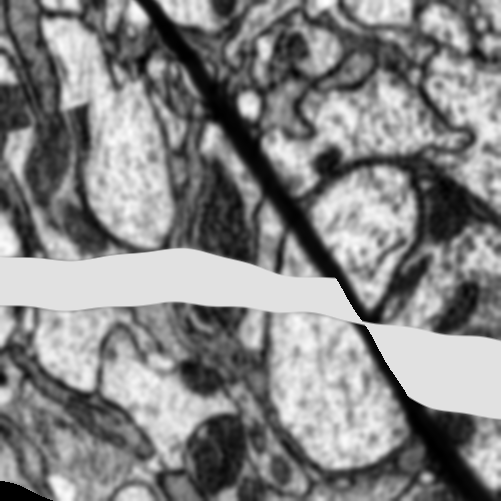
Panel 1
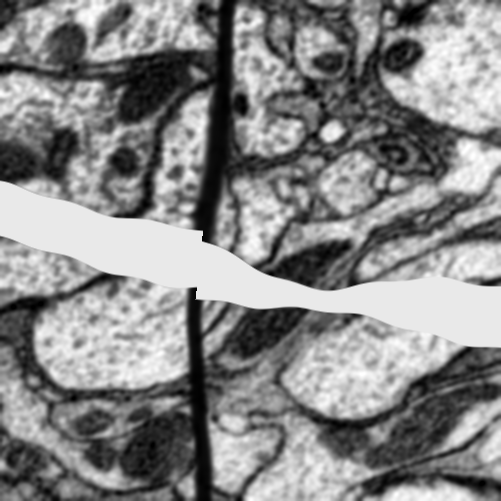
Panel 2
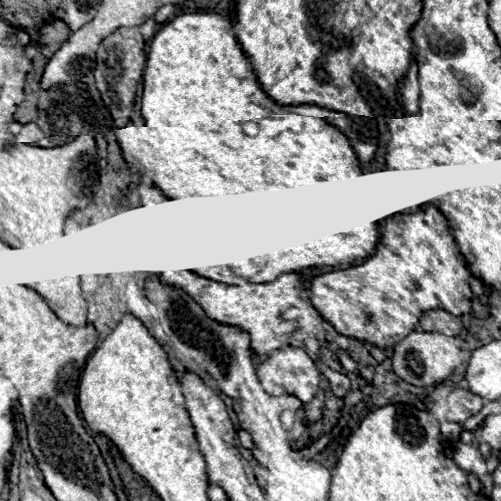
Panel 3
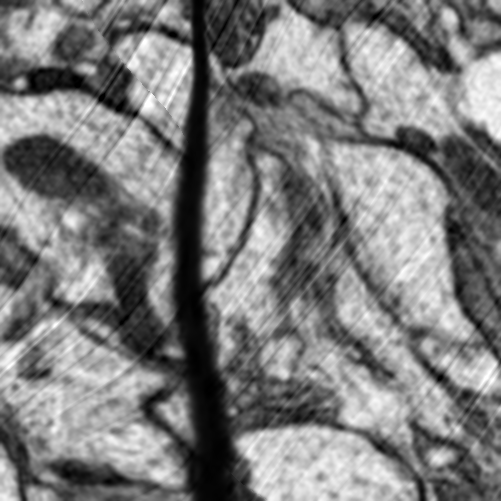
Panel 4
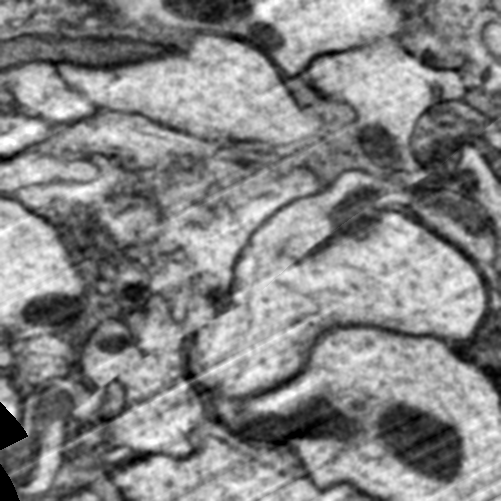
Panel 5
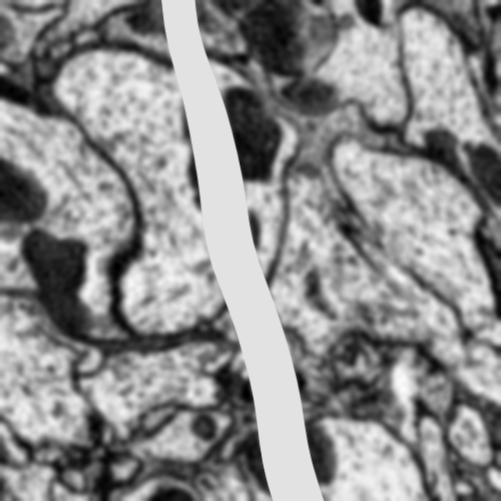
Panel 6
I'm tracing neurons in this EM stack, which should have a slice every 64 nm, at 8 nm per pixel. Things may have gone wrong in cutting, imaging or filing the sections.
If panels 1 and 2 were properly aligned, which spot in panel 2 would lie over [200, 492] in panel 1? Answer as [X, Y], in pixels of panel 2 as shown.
[146, 488]

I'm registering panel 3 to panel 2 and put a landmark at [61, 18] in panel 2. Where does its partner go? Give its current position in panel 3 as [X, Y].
[475, 43]

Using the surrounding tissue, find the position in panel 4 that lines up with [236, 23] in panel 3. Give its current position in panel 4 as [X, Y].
[129, 117]

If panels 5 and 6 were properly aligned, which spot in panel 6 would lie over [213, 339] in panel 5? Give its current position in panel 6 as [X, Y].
[184, 318]

